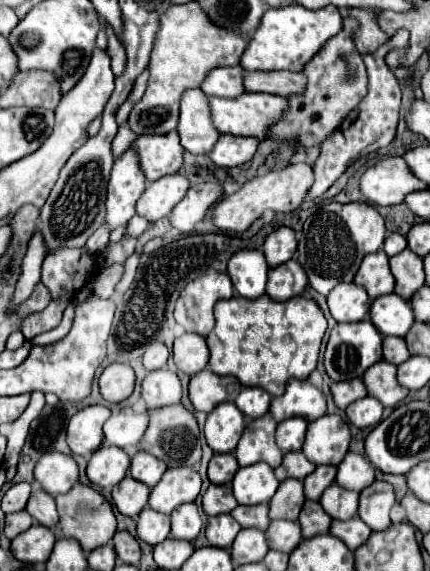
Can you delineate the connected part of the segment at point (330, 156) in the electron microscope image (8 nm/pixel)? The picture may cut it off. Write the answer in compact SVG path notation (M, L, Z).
M401 29L390 40L381 46L379 50L367 54L365 66L367 66L367 74L369 74L369 92L367 96L359 102L357 110L359 114L353 114L355 118L349 122L347 128L337 128L333 136L329 136L323 144L321 144L321 154L313 166L315 170L315 184L311 186L307 198L317 198L323 196L329 186L353 164L357 162L361 156L367 156L379 148L385 148L393 142L395 138L395 130L397 130L397 122L399 122L399 110L401 110L401 88L391 72L391 68L385 64L385 54L394 48L406 48L408 46L409 33Z

